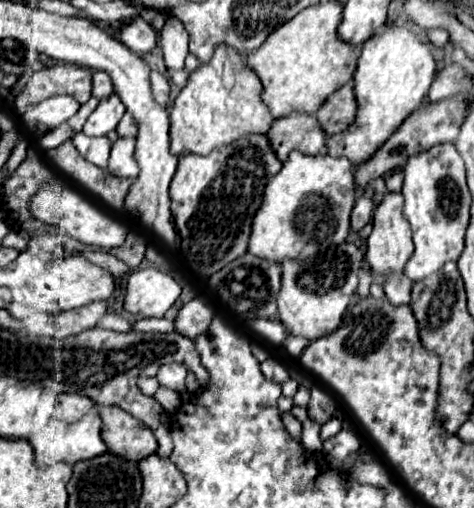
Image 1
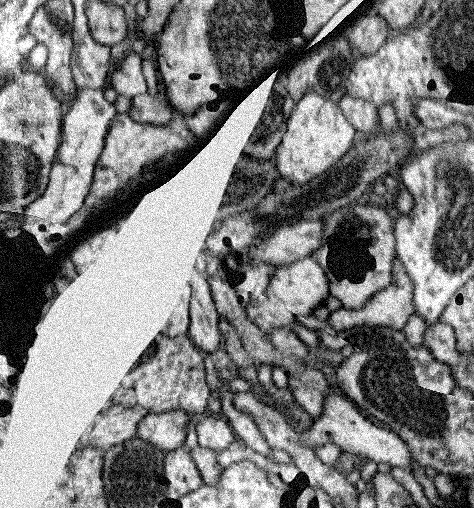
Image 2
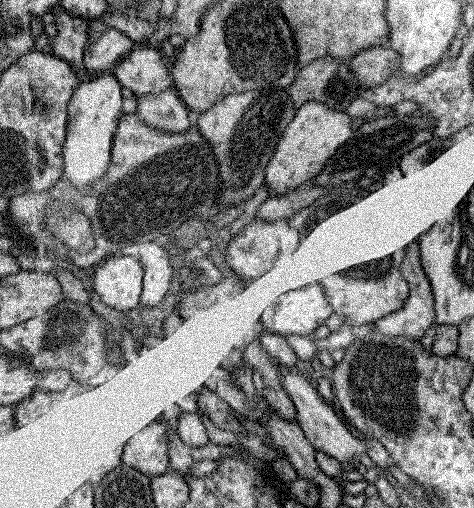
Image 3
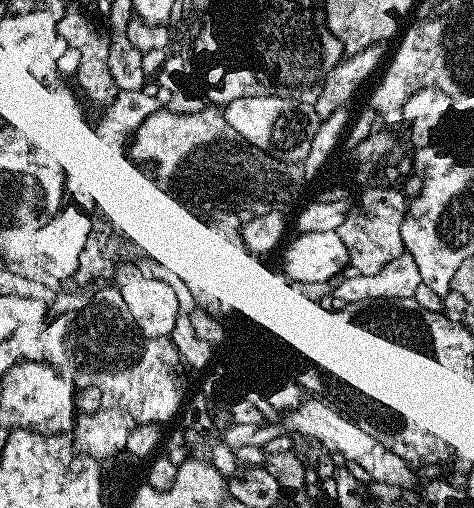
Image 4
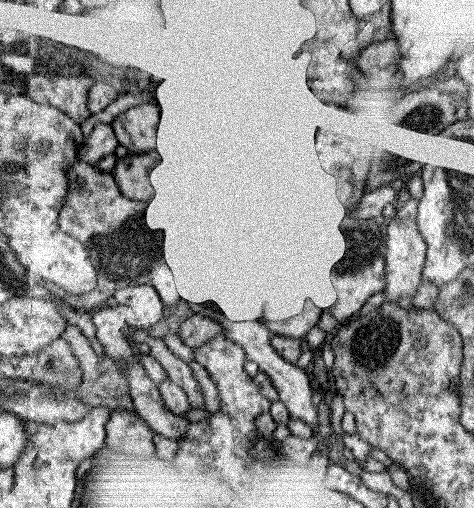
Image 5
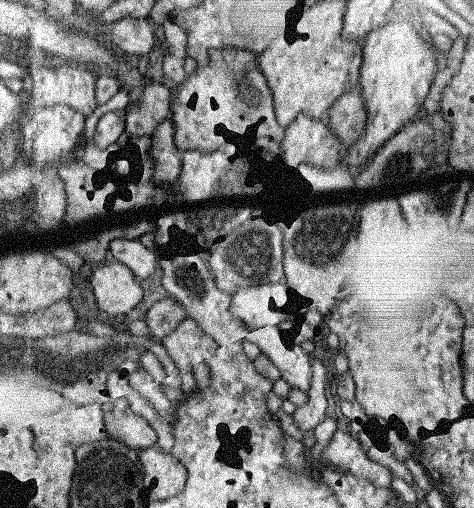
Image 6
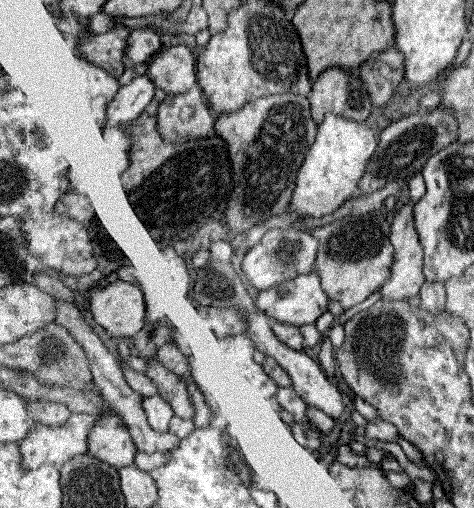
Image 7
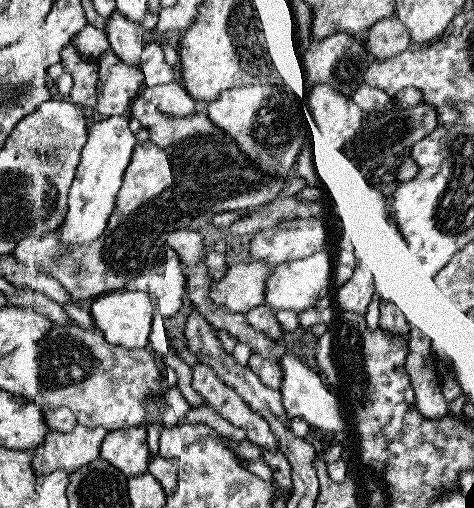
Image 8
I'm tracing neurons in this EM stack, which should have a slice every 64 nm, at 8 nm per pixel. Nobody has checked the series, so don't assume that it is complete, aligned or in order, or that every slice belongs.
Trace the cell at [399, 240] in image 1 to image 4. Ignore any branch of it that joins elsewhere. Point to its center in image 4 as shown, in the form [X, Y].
[401, 277]

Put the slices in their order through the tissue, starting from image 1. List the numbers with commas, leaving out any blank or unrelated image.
1, 6, 5, 7, 3, 8, 2, 4

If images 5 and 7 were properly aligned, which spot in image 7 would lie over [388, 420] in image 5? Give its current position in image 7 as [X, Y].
[399, 400]

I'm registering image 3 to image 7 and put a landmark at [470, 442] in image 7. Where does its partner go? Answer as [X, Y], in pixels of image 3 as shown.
[468, 477]

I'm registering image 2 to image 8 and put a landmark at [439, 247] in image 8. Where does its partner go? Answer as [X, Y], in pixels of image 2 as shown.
[445, 280]

